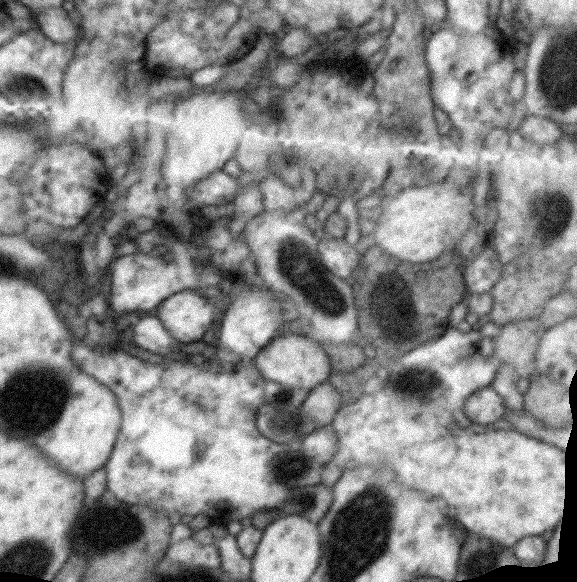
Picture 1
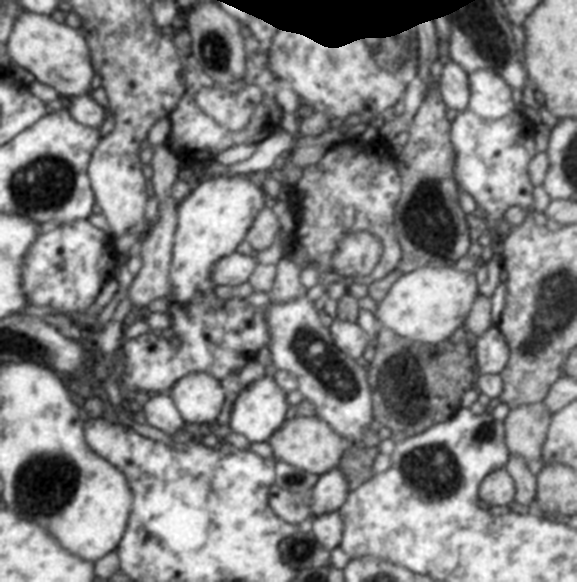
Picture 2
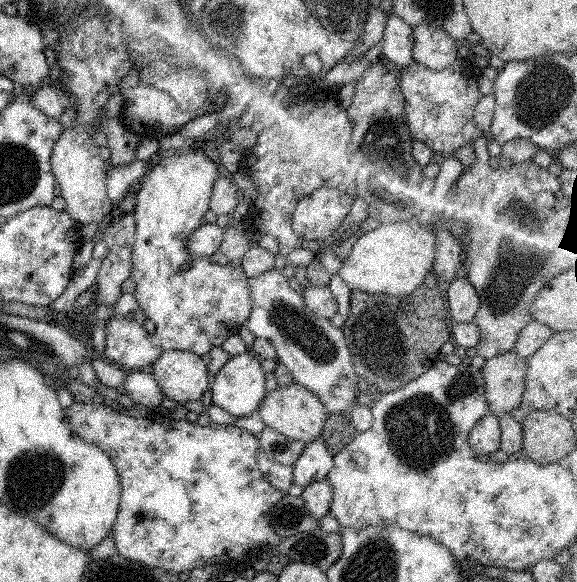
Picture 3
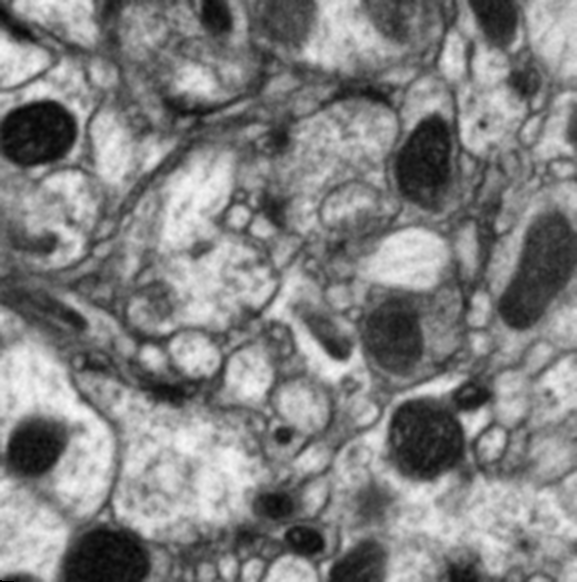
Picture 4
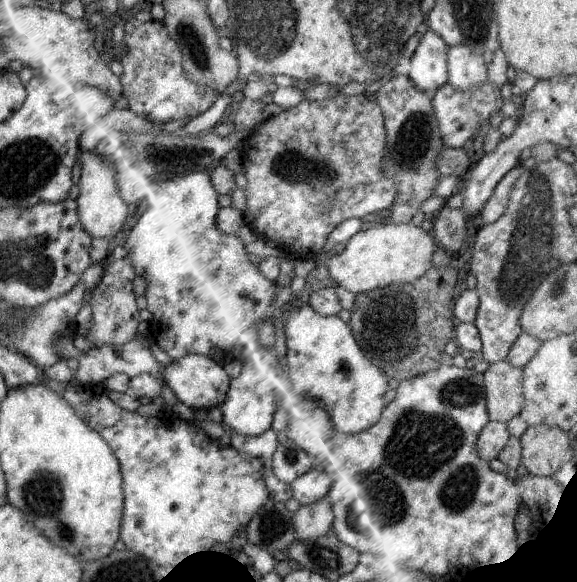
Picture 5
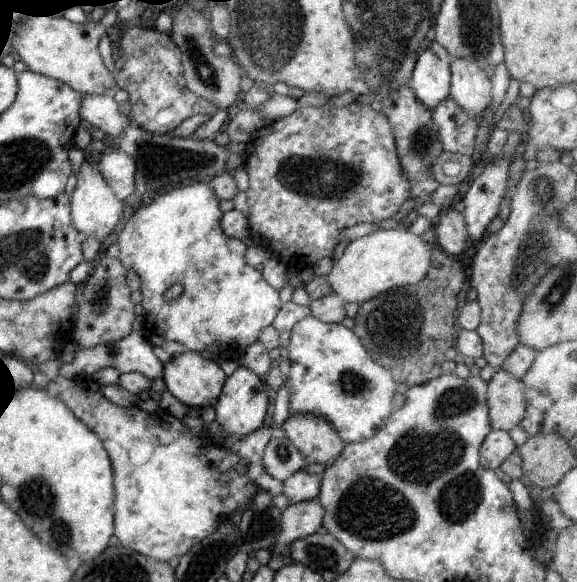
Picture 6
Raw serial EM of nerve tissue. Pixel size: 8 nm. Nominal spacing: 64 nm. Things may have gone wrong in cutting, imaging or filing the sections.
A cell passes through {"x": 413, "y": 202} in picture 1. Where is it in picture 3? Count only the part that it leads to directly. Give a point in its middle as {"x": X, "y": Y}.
{"x": 393, "y": 260}

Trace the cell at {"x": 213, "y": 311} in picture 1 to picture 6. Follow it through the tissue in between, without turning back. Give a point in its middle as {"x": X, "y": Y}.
{"x": 195, "y": 382}

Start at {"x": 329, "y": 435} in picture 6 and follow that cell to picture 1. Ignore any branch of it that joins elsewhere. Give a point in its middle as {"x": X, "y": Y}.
{"x": 296, "y": 360}

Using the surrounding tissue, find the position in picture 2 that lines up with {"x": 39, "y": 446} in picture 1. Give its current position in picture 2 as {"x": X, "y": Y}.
{"x": 52, "y": 526}

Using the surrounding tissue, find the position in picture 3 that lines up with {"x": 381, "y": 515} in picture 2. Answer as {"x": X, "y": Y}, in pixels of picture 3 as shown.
{"x": 373, "y": 472}

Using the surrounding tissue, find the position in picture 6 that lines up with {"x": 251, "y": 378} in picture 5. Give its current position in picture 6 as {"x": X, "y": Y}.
{"x": 246, "y": 373}

